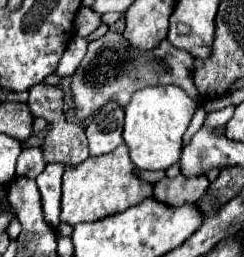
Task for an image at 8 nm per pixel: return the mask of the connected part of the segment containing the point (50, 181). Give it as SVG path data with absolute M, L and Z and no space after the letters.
M50 163L44 167L44 171L36 177L40 195L42 195L42 207L44 207L44 215L46 221L52 227L58 227L60 223L60 181L62 181L62 173L64 173L64 165L60 163Z

